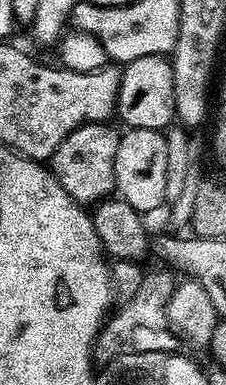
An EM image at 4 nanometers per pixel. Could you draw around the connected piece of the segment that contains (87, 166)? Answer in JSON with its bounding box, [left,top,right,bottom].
[51,121,119,207]

